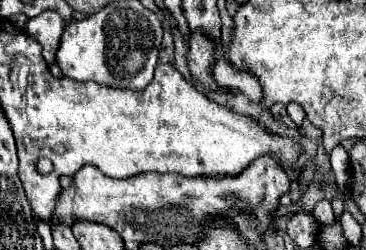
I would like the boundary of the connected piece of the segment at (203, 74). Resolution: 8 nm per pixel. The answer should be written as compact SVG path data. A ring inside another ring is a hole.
M193 32L191 34L191 44L189 44L189 70L191 74L203 82L205 88L215 88L217 82L211 78L211 64L213 64L213 42L199 34Z

